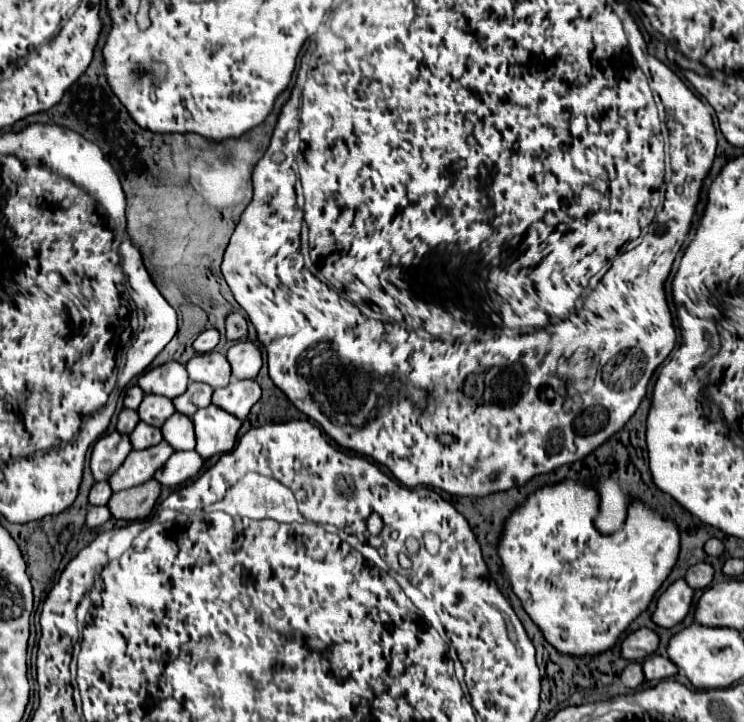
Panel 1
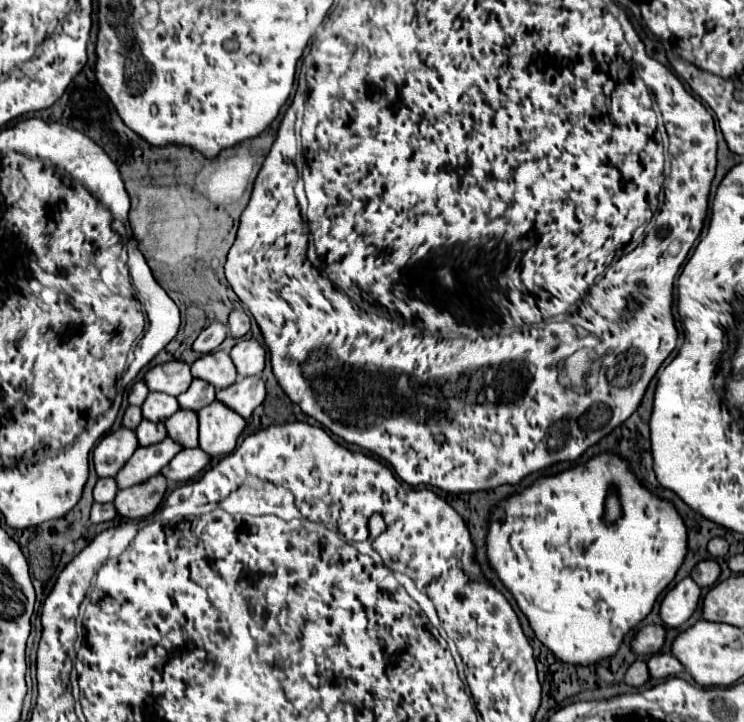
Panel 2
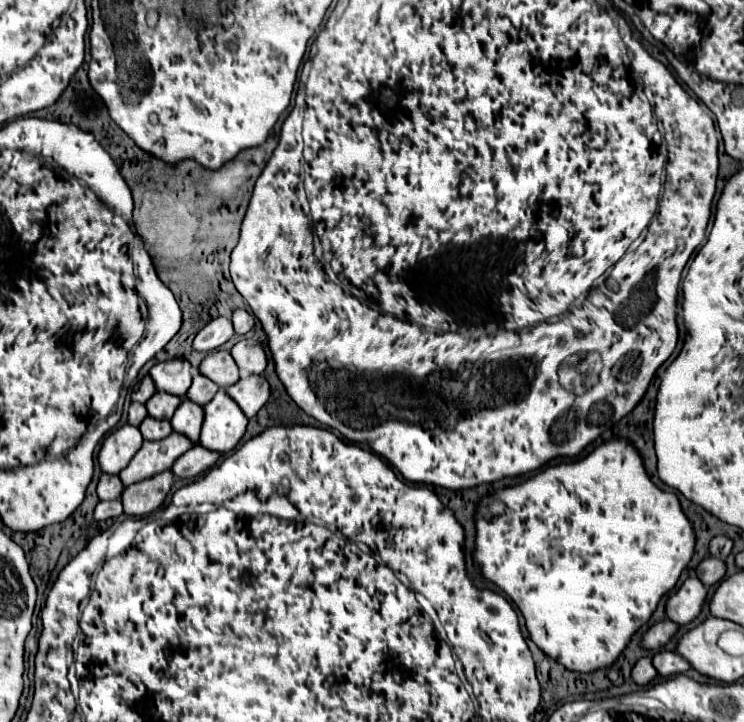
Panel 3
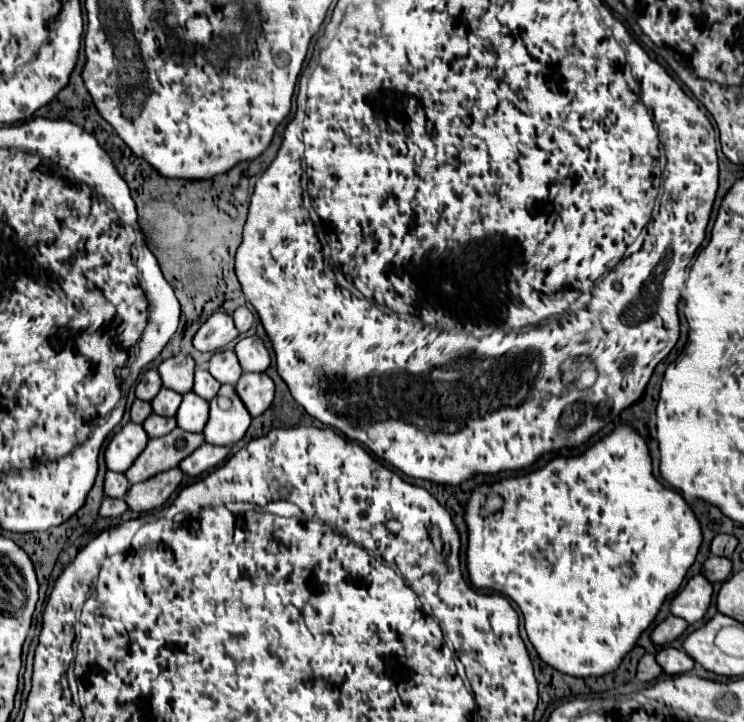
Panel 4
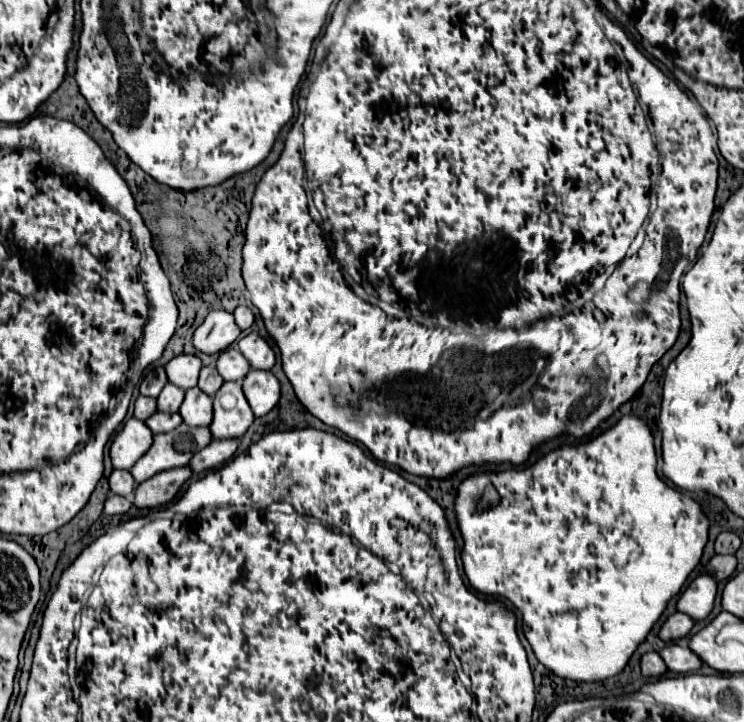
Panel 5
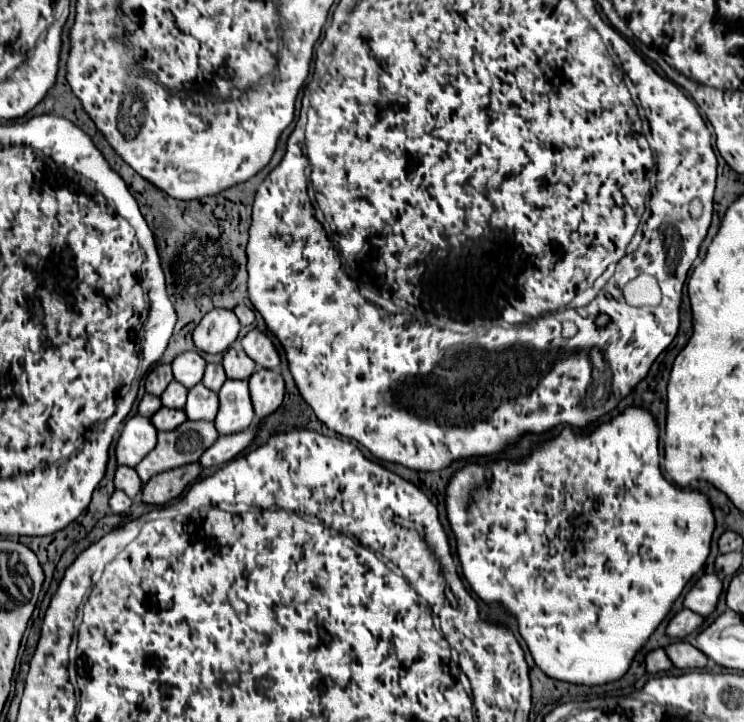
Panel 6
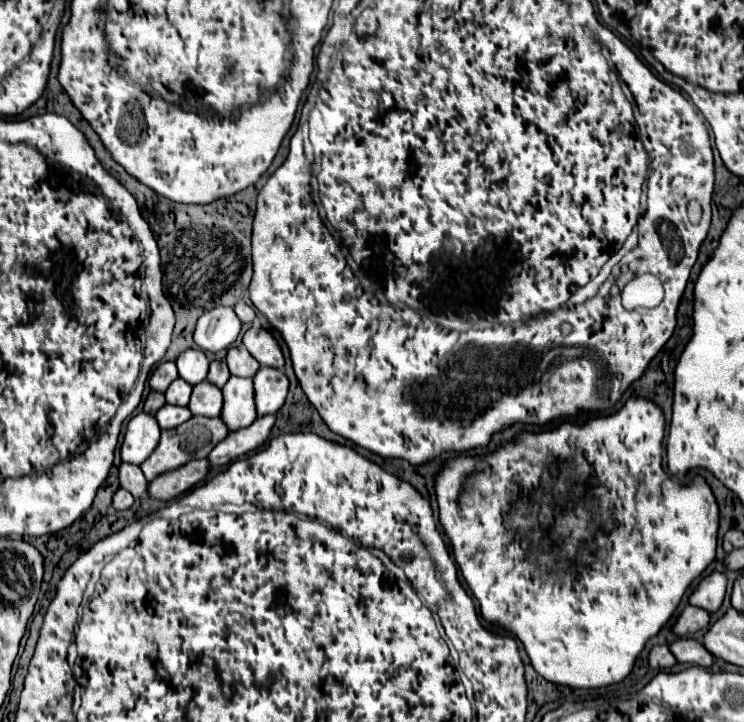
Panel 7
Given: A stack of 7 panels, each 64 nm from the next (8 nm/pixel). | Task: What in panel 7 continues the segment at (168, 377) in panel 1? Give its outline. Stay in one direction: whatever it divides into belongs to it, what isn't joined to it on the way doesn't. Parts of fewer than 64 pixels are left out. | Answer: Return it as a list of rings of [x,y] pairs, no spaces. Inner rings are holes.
[[[186,350],[178,356],[176,366],[178,366],[178,374],[180,378],[184,378],[186,382],[190,382],[192,386],[206,380],[208,376],[208,358],[202,350]]]

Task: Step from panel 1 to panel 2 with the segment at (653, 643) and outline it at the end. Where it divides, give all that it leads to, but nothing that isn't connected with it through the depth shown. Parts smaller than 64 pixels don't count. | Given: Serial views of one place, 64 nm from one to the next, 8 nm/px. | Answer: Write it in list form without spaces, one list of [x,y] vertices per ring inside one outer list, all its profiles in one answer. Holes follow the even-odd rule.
[[[660,624],[644,626],[636,634],[636,638],[632,642],[632,650],[640,656],[652,656],[652,654],[660,652],[664,640],[666,640],[666,628],[664,626],[660,626]]]

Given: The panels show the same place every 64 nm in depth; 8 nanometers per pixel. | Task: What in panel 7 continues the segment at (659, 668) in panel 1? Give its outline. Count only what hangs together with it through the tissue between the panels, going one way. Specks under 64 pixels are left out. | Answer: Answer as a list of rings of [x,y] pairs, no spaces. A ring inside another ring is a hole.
[[[678,638],[670,644],[670,650],[682,664],[698,664],[702,668],[710,668],[714,664],[714,656],[704,648],[704,644],[692,638]]]

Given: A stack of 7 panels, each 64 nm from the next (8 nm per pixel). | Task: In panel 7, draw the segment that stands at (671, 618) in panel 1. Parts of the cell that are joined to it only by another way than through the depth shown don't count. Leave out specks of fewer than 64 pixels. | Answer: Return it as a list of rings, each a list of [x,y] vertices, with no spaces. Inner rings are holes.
[[[714,572],[710,576],[706,576],[698,588],[690,594],[690,604],[704,608],[708,612],[716,612],[726,596],[726,586],[728,586],[728,578],[724,572]]]

